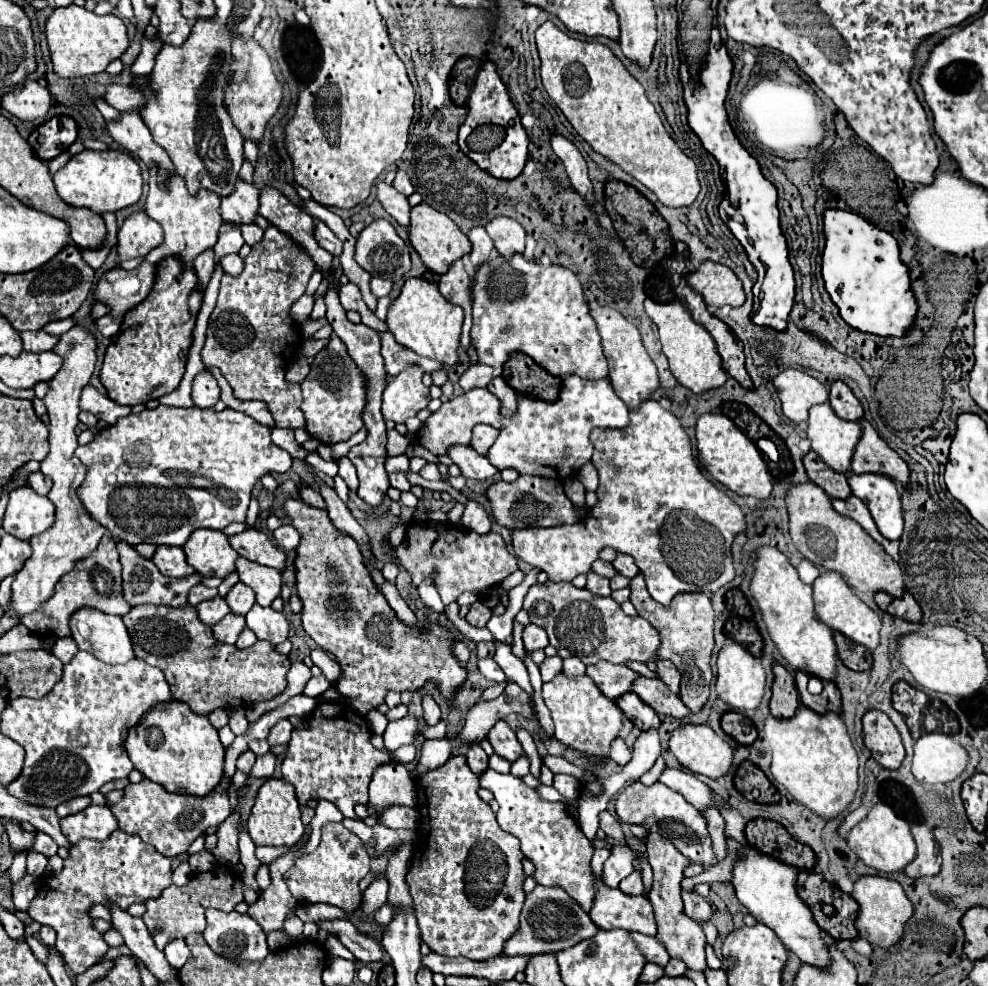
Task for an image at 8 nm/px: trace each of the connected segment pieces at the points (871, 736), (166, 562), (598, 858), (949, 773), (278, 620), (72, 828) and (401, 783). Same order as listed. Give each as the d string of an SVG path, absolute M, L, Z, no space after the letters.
M869 709L863 719L863 741L865 747L871 751L873 759L883 765L885 769L899 769L905 749L899 737L899 731L895 725L891 725L891 719L885 713L879 713L877 709Z
M157 545L155 555L151 559L163 575L167 577L187 577L191 573L195 573L195 569L191 569L185 561L185 553L183 547L173 547L173 545Z
M595 849L593 859L591 859L591 873L595 879L595 897L593 897L593 907L589 911L591 919L595 921L595 925L599 929L627 929L627 931L639 931L643 935L655 935L657 933L657 925L655 925L655 917L653 917L653 907L649 903L649 899L645 897L631 897L627 893L623 893L621 889L611 889L605 885L603 881L603 863L609 857L609 849Z
M923 733L915 741L913 775L927 785L955 781L967 767L967 751L945 733Z
M253 605L245 615L247 627L257 635L257 639L265 639L269 643L281 643L289 635L289 623L281 611L273 611L271 607Z
M89 805L85 811L61 819L61 831L71 843L81 839L103 841L117 829L117 819L107 805Z
M389 763L385 767L379 767L373 773L369 785L369 803L375 807L377 813L383 813L393 805L417 807L415 783L407 767L399 763Z

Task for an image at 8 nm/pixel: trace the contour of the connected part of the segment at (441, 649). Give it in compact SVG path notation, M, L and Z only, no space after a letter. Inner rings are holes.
M287 499L283 511L301 535L295 559L295 589L303 603L303 629L323 651L337 657L343 669L343 677L335 685L337 691L351 697L361 715L383 703L389 689L397 693L413 691L429 681L437 683L441 695L451 699L467 677L451 653L453 635L441 625L429 625L419 633L401 623L377 591L357 541L339 531L325 509L311 507L303 499Z

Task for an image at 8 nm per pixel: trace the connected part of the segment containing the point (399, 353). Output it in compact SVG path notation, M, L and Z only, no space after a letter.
M379 333L381 337L381 355L385 359L385 371L389 377L399 375L403 369L419 365L421 369L425 369L425 373L433 373L443 369L443 365L439 365L439 361L415 355L415 351L409 351L407 347L399 345L395 341L395 337L391 337L391 333Z

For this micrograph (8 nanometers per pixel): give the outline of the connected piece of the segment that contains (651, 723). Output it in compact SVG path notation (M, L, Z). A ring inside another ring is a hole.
M625 693L619 697L619 707L623 709L623 715L637 727L637 729L649 729L649 727L659 727L659 717L657 713L645 705L635 693Z

